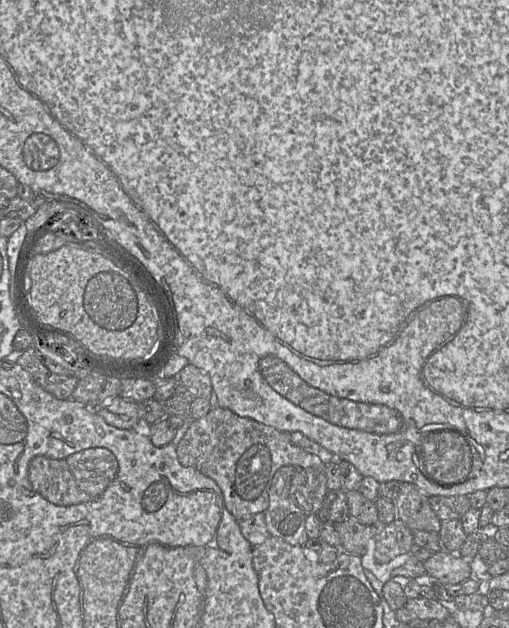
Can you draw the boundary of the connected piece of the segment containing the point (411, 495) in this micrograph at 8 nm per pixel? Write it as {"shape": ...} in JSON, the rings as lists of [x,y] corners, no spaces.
{"shape":[[[401,482],[394,505],[397,519],[411,531],[439,532],[442,521],[432,509],[429,496],[416,485]]]}

